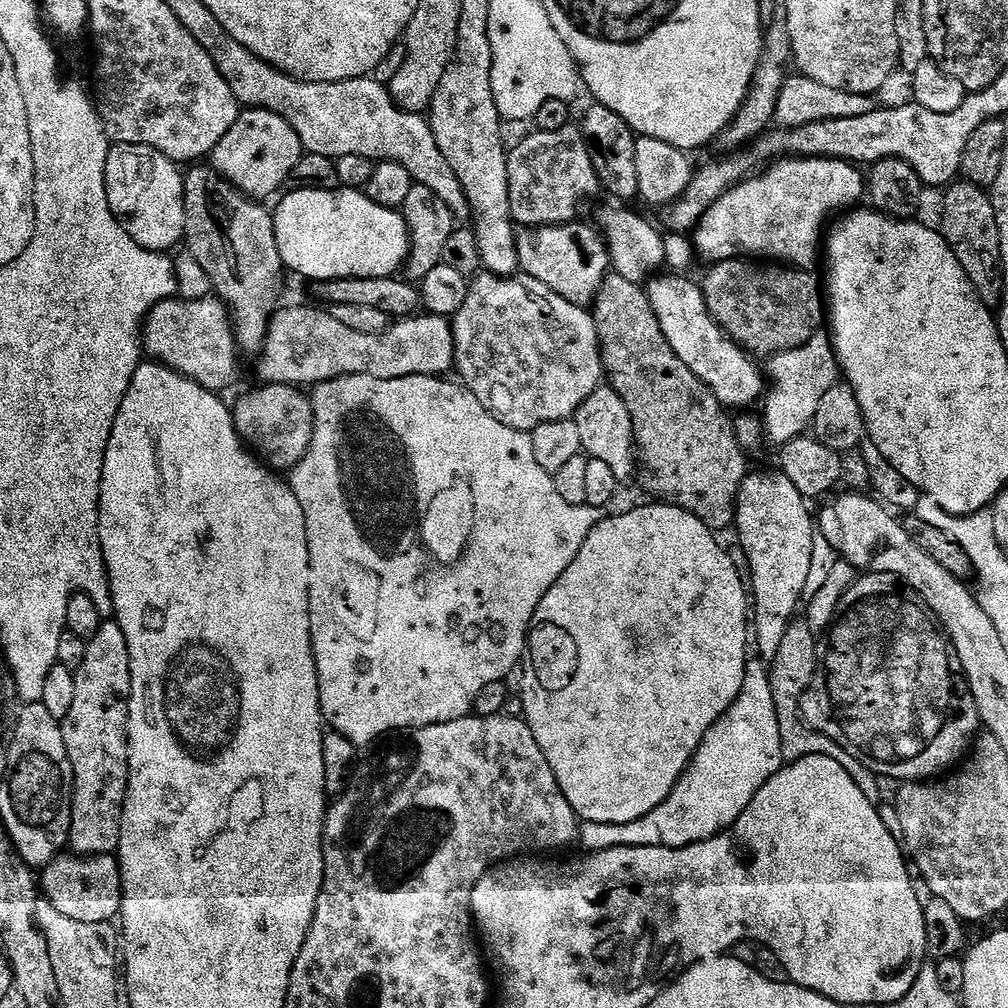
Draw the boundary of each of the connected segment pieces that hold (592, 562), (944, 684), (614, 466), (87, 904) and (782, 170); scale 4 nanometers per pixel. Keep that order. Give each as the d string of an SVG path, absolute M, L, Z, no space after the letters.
M647 503L621 516L605 515L600 519L598 526L590 530L586 542L582 542L582 550L578 550L578 558L570 562L566 574L546 590L546 598L542 598L528 633L526 659L522 664L524 677L518 688L524 707L522 719L530 726L534 742L538 742L542 754L546 754L546 762L550 762L550 770L554 770L554 778L558 778L566 802L570 802L577 817L584 822L629 824L662 806L687 770L702 738L706 738L710 728L724 717L738 698L750 659L750 592L729 549L720 545L716 541L717 533L698 522L694 514L672 504Z
M909 584L860 598L850 606L839 605L826 639L828 645L819 653L816 677L800 700L800 713L808 727L838 742L875 776L889 776L895 782L939 777L969 755L982 728L974 694L936 615Z
M602 386L582 402L576 411L575 422L578 434L582 438L582 449L591 459L606 462L617 482L624 482L637 475L638 449L634 422L630 422L630 410L626 410L626 402L618 398L618 394L610 386Z
M61 854L49 864L44 865L38 876L38 888L43 899L74 918L74 922L94 922L95 924L112 924L120 915L122 906L122 878L120 861L115 855L77 856Z
M826 156L775 161L756 174L761 176L741 180L710 206L694 229L694 248L699 259L701 256L717 262L745 256L791 269L814 269L822 260L826 225L837 214L855 209L861 203L859 200L865 199L866 176L860 171L847 160Z

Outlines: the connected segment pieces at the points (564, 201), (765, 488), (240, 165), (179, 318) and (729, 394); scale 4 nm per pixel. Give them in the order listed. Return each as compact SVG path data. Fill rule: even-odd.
M569 122L560 130L551 132L530 131L528 137L508 152L508 185L510 186L510 210L512 219L524 228L553 228L560 224L570 224L577 219L583 204L588 204L602 192L598 171L591 162L590 151L581 129Z
M758 472L745 475L742 486L739 488L739 496L736 499L736 523L741 545L748 562L748 582L752 593L752 628L754 631L754 644L758 646L759 657L771 662L777 657L782 641L786 636L786 630L795 619L799 604L802 604L806 579L810 574L810 561L813 554L813 538L816 530L812 528L812 518L808 510L809 505L790 478L786 478L783 472Z
M249 108L241 111L226 138L218 142L212 151L210 164L219 176L229 180L239 192L257 202L264 202L267 196L275 197L281 191L279 188L289 183L294 166L298 166L305 154L302 142L290 122L270 110Z
M173 298L158 302L150 310L150 314L144 320L142 329L142 348L148 352L153 361L157 364L164 364L170 370L182 374L193 380L198 386L217 394L224 394L224 391L236 380L240 372L241 353L236 347L236 333L232 330L232 318L228 314L228 307L218 298L207 300L182 300Z
M684 274L664 275L652 276L646 284L646 291L650 306L654 306L658 326L662 334L666 334L666 342L670 342L670 350L674 350L674 354L682 358L682 363L698 374L700 381L725 409L748 410L751 404L759 405L766 392L766 376L761 365L740 348L711 316L704 289L697 281L695 284L687 280L689 277Z

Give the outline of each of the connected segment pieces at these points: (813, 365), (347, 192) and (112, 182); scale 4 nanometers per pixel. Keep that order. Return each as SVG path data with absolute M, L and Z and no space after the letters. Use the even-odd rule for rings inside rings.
M824 334L810 338L798 349L773 356L767 361L766 372L770 377L770 393L763 405L762 423L767 443L776 444L775 446L797 440L813 427L818 406L822 406L822 398L830 394L830 390L842 376L840 362L836 359L836 349L832 347L831 339Z
M297 188L289 191L289 196L279 197L280 205L274 208L274 219L276 221L276 237L278 238L278 254L282 254L282 262L289 273L297 272L300 276L305 276L311 282L321 280L337 280L338 278L382 278L383 276L396 276L405 267L408 258L408 227L403 215L397 209L378 206L369 196L365 196L363 191L354 188L340 188L339 190L302 190Z
M112 144L106 158L106 198L110 202L110 210L116 221L142 246L151 252L171 253L172 247L184 239L186 226L186 210L184 209L184 177L175 160L166 158L158 150L150 146L137 144Z

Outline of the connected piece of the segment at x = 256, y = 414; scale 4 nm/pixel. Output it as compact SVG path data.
M264 384L248 392L232 408L232 421L236 433L245 445L269 469L280 474L291 473L292 469L306 458L314 434L312 401L304 396L299 387L291 384Z

